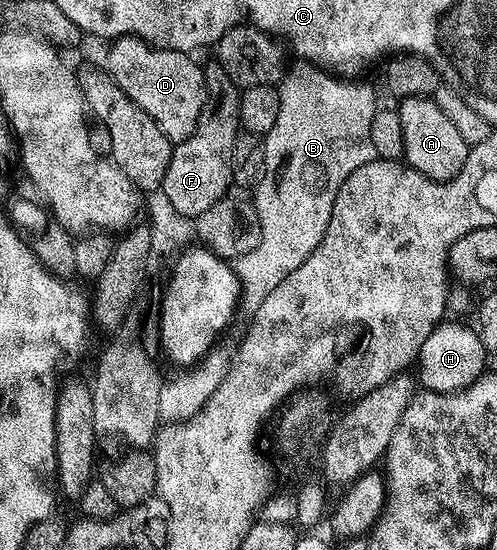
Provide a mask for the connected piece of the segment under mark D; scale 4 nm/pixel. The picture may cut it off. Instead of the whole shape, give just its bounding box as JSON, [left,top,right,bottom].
[106,36,206,142]

